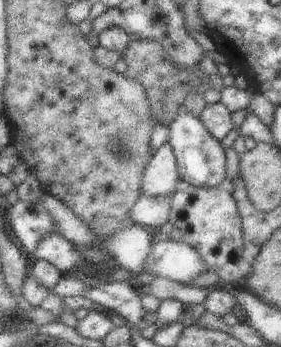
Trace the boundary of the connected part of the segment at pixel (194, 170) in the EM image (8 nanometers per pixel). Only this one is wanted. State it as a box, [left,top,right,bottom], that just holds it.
[168,108,227,187]

